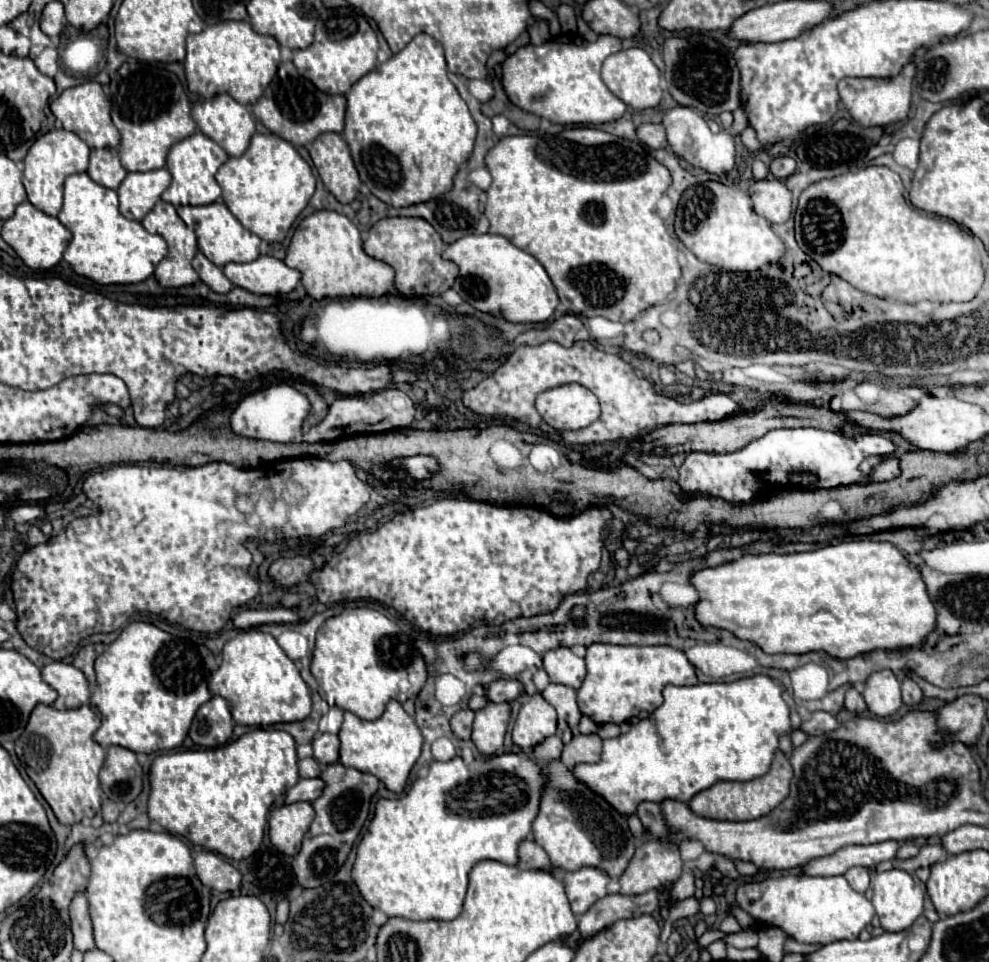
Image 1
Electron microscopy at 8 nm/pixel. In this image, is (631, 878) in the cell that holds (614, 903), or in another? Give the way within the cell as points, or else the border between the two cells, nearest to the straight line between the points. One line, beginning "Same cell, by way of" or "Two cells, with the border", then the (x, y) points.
Two cells, with the border (616, 891), (619, 894), (622, 894), (623, 896), (636, 896), (639, 894), (644, 894), (649, 890), (658, 889)

